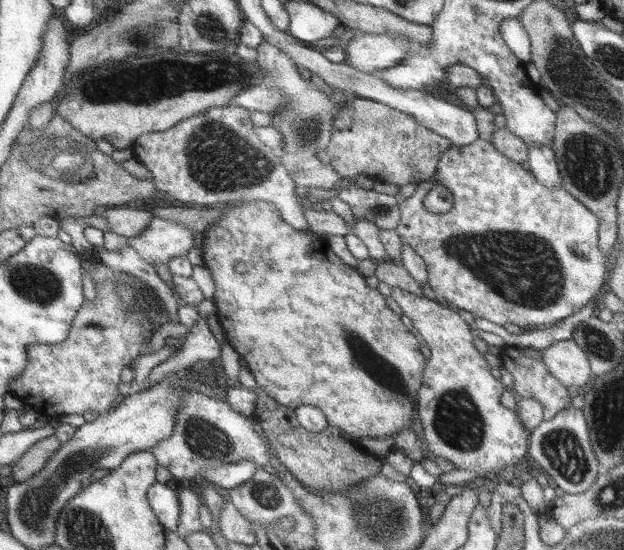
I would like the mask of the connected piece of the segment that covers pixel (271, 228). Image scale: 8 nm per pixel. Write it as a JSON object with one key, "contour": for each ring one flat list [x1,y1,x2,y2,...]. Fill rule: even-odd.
{"contour":[[255,201,233,206,228,213,223,214,219,220,209,223,204,231,205,243,202,248,204,265,209,268,215,283,215,292,212,300,216,305,216,315,222,326,226,341,233,347,240,357,249,366,255,377,259,389,263,390,279,404,296,409,300,405,312,405,320,409,327,418,328,425,344,430,356,439,363,437,381,438,395,437,399,431,412,427,413,407,417,401,417,389,423,383,425,365,425,352,419,351,419,341,415,335,401,323,399,315,395,315,387,305,385,297,379,290,371,291,365,285,363,275,359,275,355,268,345,264,341,258,332,255,325,244,325,240,311,229,297,229,283,220,278,207,265,201],[235,263,245,263,247,272,240,273,235,270]]}

